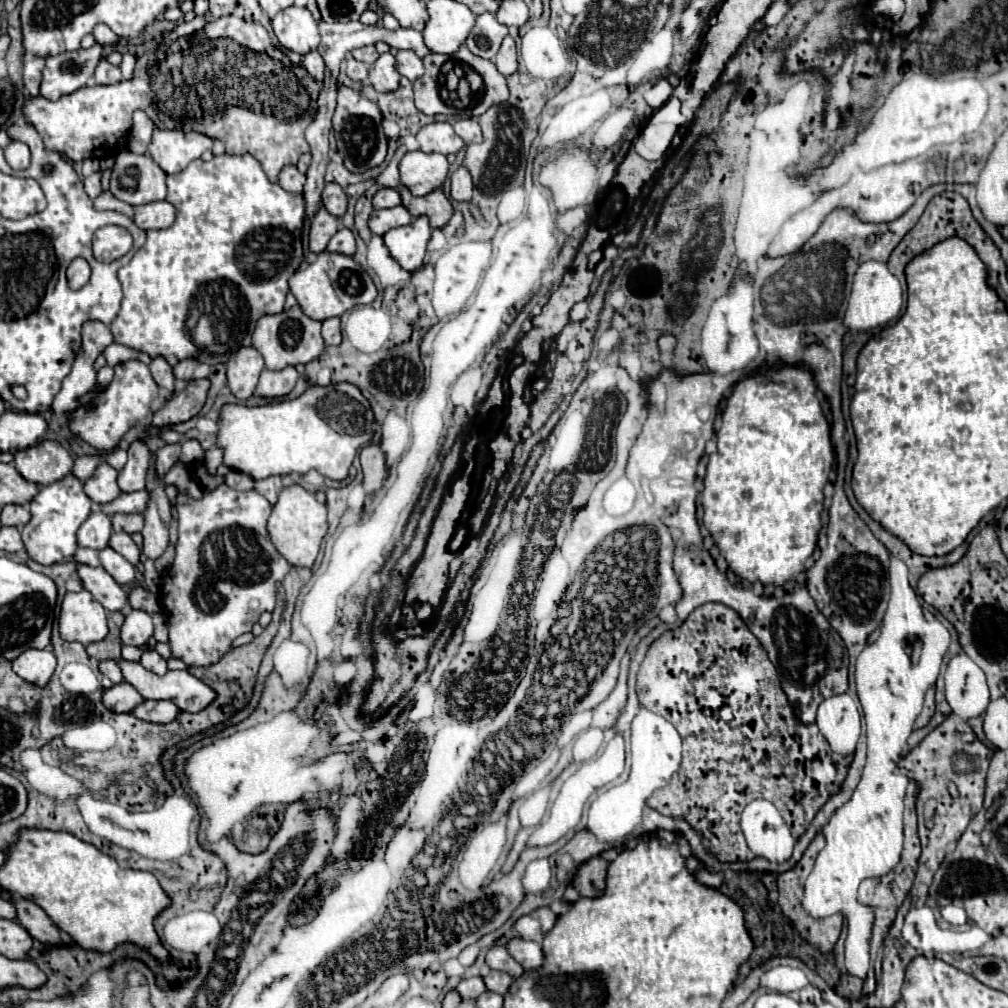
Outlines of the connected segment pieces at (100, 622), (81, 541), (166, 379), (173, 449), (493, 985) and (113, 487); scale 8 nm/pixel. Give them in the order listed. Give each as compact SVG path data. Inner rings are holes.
M88 590L68 592L62 600L62 610L58 616L58 630L62 640L80 642L88 646L90 642L100 642L108 634L108 612L100 602L92 598Z
M92 512L88 516L88 520L76 532L76 538L78 538L78 546L82 546L82 548L102 550L108 546L110 534L112 534L110 516L102 514L102 512Z
M156 356L152 358L150 362L150 372L152 372L152 378L158 386L174 392L174 374L172 374L172 366L162 358L162 356Z
M176 442L176 444L166 444L156 452L156 470L160 476L164 476L174 466L174 462L180 458L180 450L182 446Z
M492 970L486 978L484 978L484 984L490 992L496 992L496 994L506 994L510 984L512 984L512 976L506 974L506 972L500 972L500 970Z
M100 462L94 476L86 480L84 484L84 492L86 496L94 502L94 504L106 504L106 502L112 502L122 490L118 488L116 484L116 476L118 472L106 464L106 462Z

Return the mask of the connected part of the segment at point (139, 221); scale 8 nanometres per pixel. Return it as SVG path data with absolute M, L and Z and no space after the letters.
M150 202L142 206L134 206L134 224L142 230L158 230L172 226L176 218L176 210L170 202Z

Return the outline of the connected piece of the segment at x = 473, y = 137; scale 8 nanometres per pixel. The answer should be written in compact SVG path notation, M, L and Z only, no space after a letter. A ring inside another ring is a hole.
M464 118L464 120L456 120L454 122L454 132L466 142L466 144L472 144L472 142L482 142L482 132L480 132L480 126L476 120L472 118Z

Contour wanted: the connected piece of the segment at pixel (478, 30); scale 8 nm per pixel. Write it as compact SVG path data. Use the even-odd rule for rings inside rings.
M486 12L486 14L476 16L476 24L474 24L470 36L466 38L466 46L470 48L472 54L492 60L506 34L508 34L508 28L504 24L500 24L494 14Z

